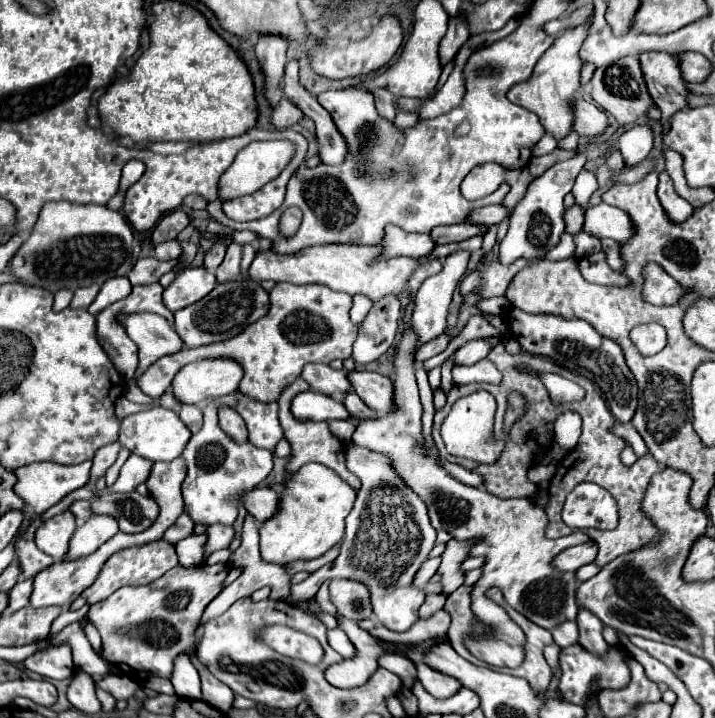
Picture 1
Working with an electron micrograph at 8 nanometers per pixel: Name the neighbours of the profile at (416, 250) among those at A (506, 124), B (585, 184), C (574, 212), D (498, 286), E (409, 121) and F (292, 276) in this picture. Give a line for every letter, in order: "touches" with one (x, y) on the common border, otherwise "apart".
A: touches (402, 229)
B: apart
C: apart
D: apart
E: apart
F: touches (391, 257)

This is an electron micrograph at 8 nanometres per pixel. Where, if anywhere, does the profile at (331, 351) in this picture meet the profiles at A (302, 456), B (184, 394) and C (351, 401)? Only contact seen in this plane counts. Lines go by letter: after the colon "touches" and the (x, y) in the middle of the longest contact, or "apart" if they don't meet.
A: touches (286, 386)
B: touches (212, 357)
C: apart

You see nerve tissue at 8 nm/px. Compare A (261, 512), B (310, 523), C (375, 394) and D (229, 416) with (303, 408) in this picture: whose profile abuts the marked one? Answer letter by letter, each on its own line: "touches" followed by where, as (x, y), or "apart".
A: apart
B: apart
C: apart
D: apart

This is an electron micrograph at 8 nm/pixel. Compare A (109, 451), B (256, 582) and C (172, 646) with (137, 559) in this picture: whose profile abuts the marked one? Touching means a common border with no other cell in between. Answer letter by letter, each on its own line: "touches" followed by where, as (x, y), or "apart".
A: apart
B: apart
C: touches (135, 586)

